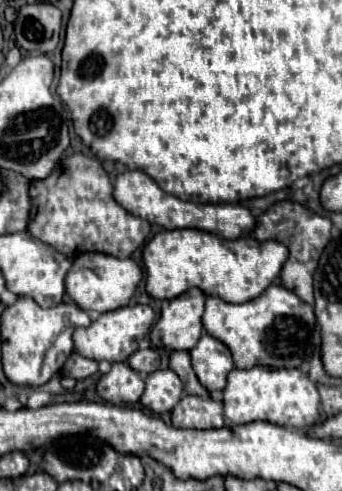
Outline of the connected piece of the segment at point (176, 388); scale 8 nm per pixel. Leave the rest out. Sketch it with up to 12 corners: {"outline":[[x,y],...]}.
{"outline":[[171,369],[145,379],[143,405],[171,411],[183,395],[183,381]]}

